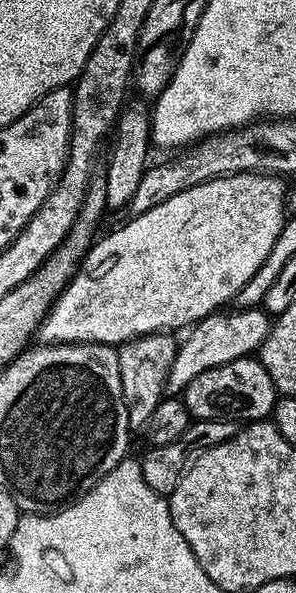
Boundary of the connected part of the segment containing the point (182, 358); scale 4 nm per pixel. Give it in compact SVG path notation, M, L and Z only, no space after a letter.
M244 308L240 314L224 314L228 312L217 312L206 316L202 321L196 323L187 331L188 339L181 341L176 348L176 359L174 360L170 372L168 373L167 393L172 396L179 395L188 387L190 380L194 380L194 376L202 376L202 372L206 372L210 368L218 368L222 364L230 364L239 358L246 358L255 355L260 349L260 345L266 340L270 329L269 315L265 314L260 308Z

